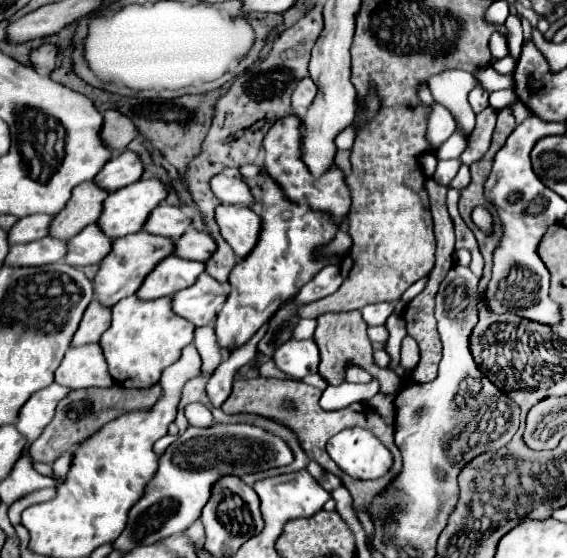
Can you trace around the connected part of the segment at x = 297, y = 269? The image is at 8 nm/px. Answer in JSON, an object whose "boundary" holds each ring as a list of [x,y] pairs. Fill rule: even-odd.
{"boundary":[[[263,176],[261,184],[261,218],[263,228],[253,252],[247,254],[241,262],[233,266],[229,272],[231,294],[225,300],[217,316],[217,342],[221,348],[237,348],[245,344],[263,322],[267,322],[273,312],[279,308],[283,300],[297,294],[303,284],[313,280],[313,276],[329,262],[315,262],[313,248],[327,244],[335,238],[337,228],[331,224],[331,216],[327,212],[311,212],[311,208],[303,208],[301,204],[291,204],[283,192],[279,192],[279,184],[271,180],[271,176]]]}

